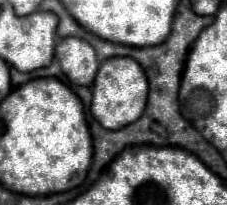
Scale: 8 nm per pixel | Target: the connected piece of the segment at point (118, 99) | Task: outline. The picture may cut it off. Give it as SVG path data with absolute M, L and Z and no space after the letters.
M111 57L101 63L99 73L93 81L93 103L91 113L105 129L121 129L143 115L147 103L147 77L141 65L131 57Z

